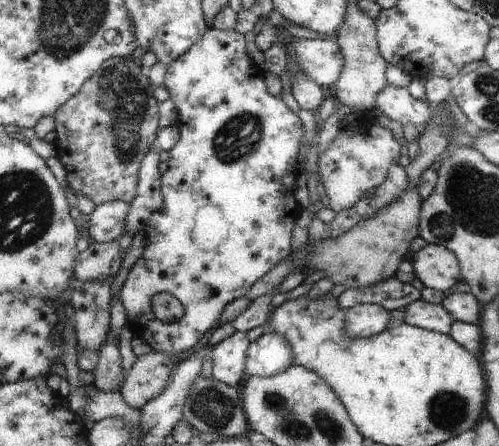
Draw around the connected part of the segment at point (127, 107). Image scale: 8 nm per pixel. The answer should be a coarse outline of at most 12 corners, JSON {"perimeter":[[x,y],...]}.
{"perimeter":[[137,57],[54,115],[57,159],[94,204],[138,196],[158,106]]}

